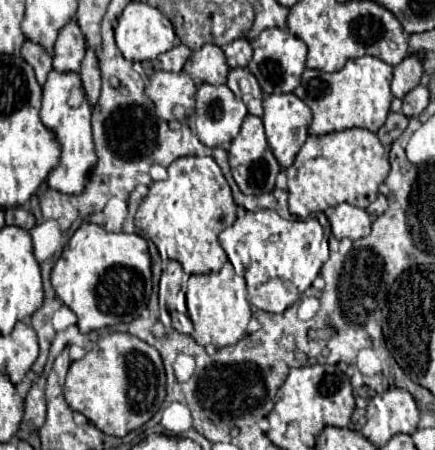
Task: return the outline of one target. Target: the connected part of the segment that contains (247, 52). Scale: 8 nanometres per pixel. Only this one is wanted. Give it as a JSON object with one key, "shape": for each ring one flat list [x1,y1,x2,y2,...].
{"shape":[[237,38,231,44,223,46,223,52,225,52,227,64,231,68,245,68,253,56,253,48,245,38]]}

